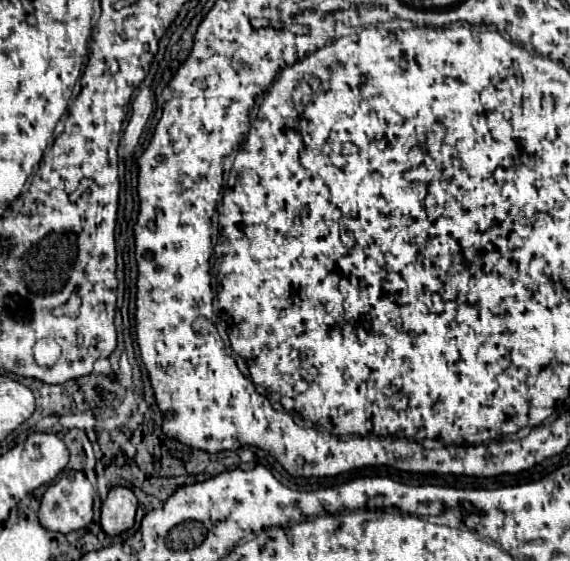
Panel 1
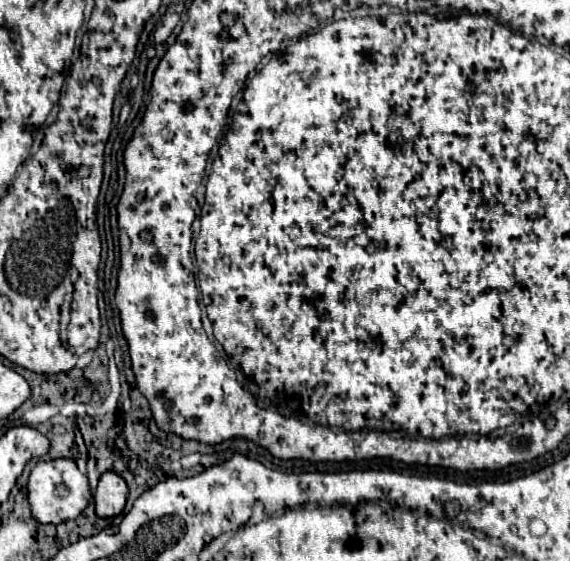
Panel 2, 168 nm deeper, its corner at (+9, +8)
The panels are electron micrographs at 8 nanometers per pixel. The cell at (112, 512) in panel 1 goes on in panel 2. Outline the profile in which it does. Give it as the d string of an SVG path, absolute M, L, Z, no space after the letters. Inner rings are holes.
M114 471L102 473L100 481L98 481L98 489L94 493L96 515L98 517L120 515L126 505L126 497L128 497L126 481Z

